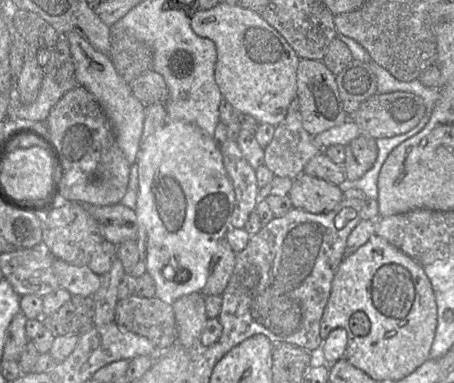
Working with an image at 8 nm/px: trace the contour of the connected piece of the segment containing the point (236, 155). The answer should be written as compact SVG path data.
M226 140L220 150L235 191L231 225L234 228L244 228L260 199L256 171L246 160L236 141Z

